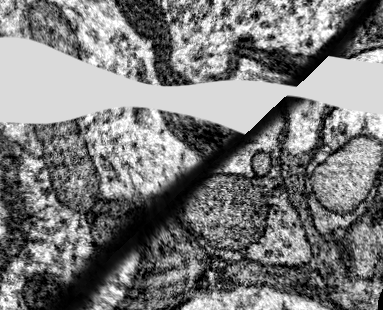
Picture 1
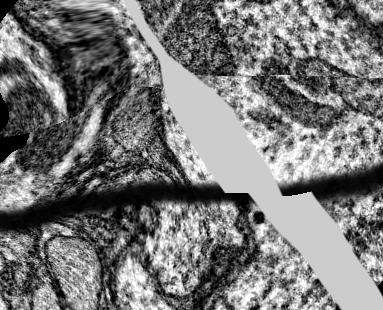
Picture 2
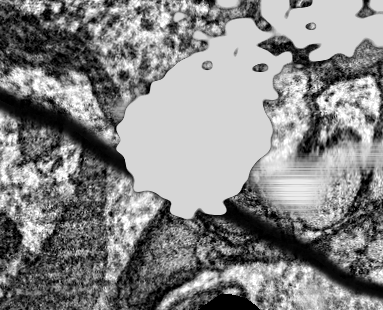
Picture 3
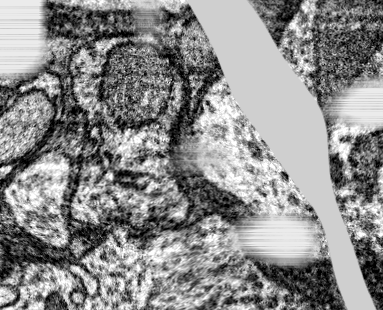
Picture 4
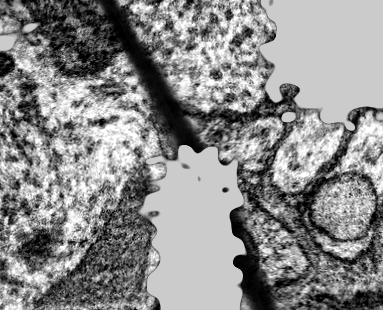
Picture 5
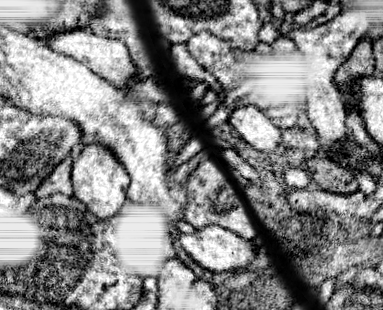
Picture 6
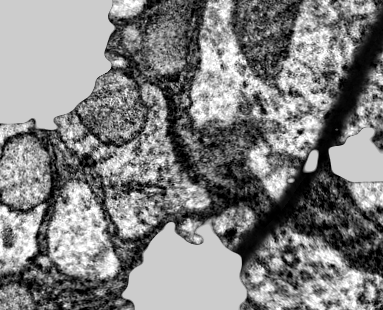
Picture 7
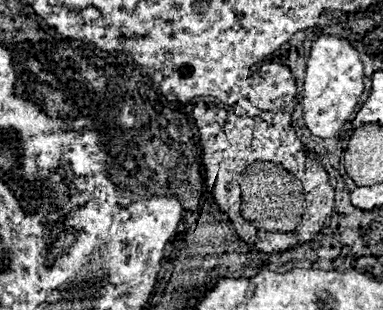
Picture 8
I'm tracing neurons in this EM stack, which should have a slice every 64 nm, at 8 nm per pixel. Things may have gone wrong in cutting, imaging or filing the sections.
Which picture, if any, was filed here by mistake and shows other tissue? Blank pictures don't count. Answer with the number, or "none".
6

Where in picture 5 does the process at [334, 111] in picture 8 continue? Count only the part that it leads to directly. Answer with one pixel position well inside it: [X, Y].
[314, 139]

